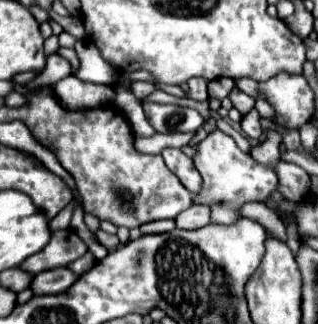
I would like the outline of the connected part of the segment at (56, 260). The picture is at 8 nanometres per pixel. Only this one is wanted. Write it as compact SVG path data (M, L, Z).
M71 228L69 230L57 230L51 234L49 244L39 254L33 254L31 258L27 258L27 262L23 262L19 268L27 270L29 274L35 276L43 270L67 266L69 262L81 258L85 252L87 252L87 246L75 234L75 230L71 230Z

